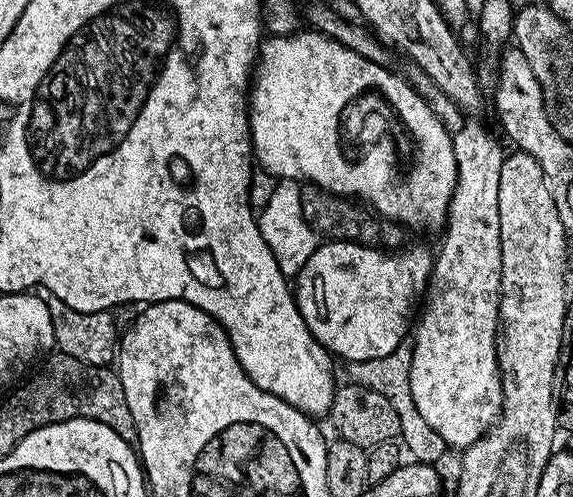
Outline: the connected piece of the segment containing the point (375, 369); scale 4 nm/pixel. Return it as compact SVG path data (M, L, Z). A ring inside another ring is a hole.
M409 340L401 341L396 347L396 351L392 351L388 355L384 355L380 359L364 359L363 361L352 361L349 362L348 369L350 369L349 380L356 385L363 385L366 389L371 389L376 391L380 395L384 395L384 399L388 399L388 403L396 411L398 416L398 428L400 430L401 436L404 438L406 436L405 448L408 450L410 448L410 453L415 462L418 463L438 463L438 460L448 452L448 446L445 441L440 439L440 435L436 435L428 427L428 423L424 423L424 419L416 411L414 406L414 400L410 398L410 364L412 363L412 355L414 354L413 344Z

